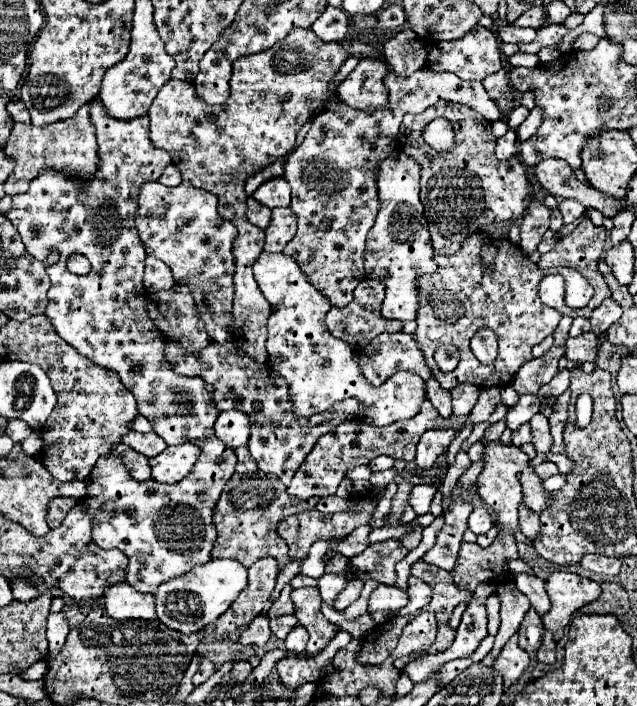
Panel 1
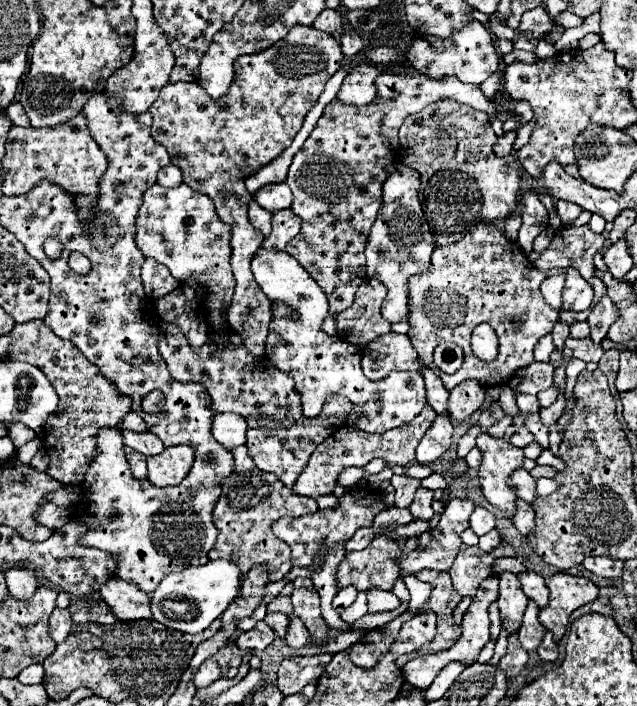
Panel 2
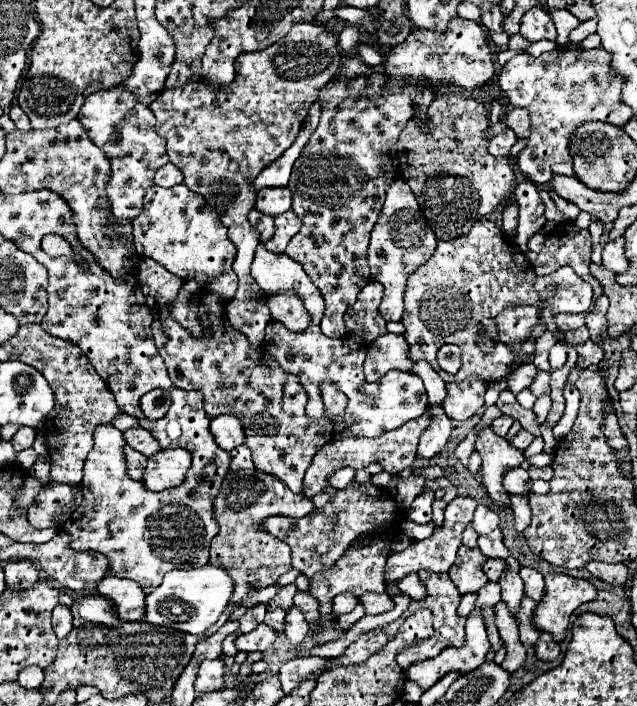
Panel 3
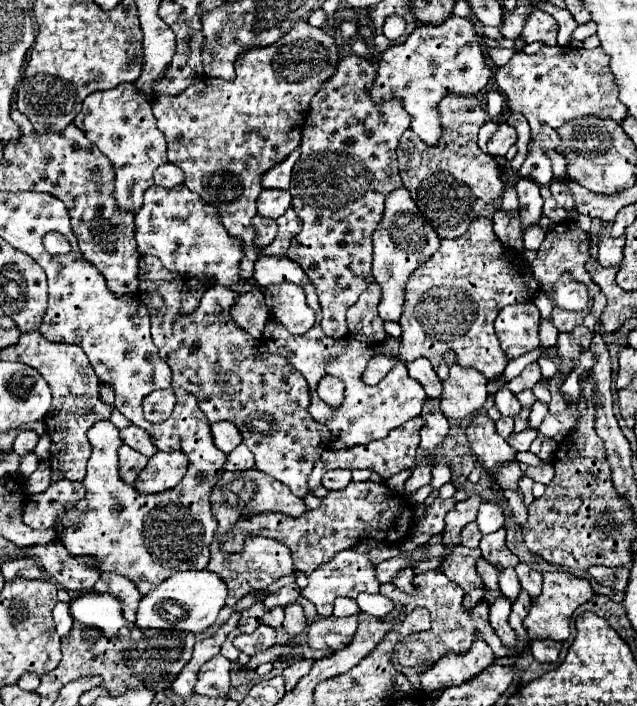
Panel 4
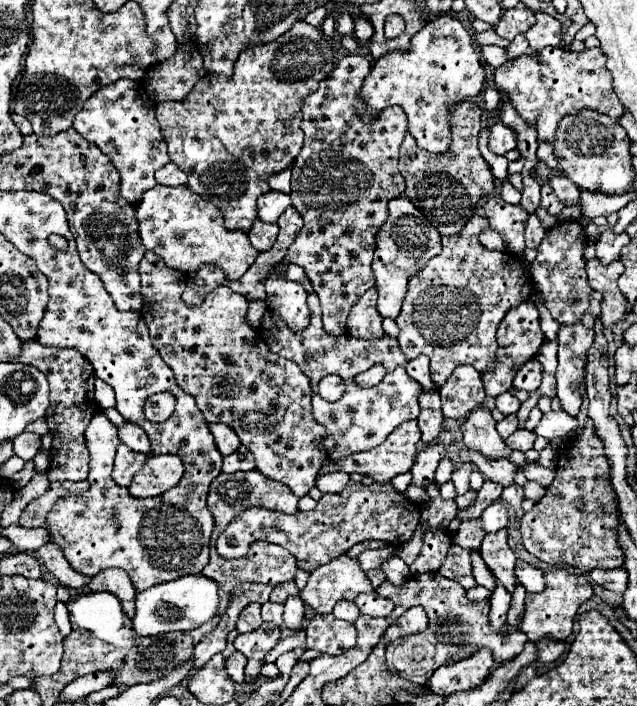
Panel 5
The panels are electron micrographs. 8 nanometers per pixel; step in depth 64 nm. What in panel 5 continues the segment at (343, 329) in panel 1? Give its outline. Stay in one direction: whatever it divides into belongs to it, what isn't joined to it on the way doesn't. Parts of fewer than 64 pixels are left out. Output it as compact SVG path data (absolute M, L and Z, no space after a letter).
M370 288L350 310L348 314L348 334L362 340L374 340L384 336L382 316L376 310L378 292Z

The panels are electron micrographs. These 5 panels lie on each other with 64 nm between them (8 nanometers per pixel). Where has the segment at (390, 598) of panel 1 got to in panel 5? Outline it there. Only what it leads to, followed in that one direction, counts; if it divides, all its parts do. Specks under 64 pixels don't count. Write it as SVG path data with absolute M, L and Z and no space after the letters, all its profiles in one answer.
M360 594L356 600L356 606L360 608L362 614L366 616L388 616L392 610L394 610L394 604L390 598L382 598L382 596L376 596L376 594Z

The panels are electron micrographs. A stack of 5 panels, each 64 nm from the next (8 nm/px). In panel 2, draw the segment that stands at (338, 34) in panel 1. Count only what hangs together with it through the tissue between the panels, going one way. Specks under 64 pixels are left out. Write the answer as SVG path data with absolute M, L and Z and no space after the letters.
M326 8L312 24L312 28L320 30L320 32L328 32L332 36L342 36L344 34L344 16L340 10L330 10Z

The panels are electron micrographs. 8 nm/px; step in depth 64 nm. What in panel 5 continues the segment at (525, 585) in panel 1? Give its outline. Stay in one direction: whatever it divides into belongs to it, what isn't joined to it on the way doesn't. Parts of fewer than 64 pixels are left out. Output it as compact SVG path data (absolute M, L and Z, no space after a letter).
M522 560L516 562L516 578L526 588L526 592L530 592L530 594L538 594L544 590L542 570L538 570L538 568L522 562Z

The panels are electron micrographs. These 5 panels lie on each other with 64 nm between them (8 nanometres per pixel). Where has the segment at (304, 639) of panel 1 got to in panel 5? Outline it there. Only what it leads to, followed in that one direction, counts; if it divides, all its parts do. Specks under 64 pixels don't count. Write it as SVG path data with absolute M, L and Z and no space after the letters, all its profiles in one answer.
M290 596L284 604L284 626L290 630L300 630L304 626L304 602L300 596Z

